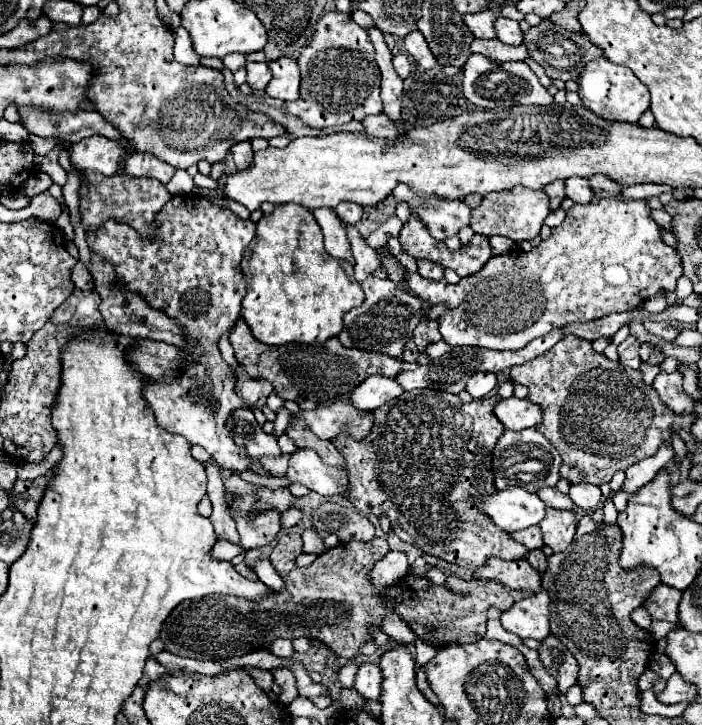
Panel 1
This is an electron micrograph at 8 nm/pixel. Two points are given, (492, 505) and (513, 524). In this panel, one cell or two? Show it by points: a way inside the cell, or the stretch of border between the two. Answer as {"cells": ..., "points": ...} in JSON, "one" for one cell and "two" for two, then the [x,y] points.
{"cells":"one","points":[[505,511]]}

